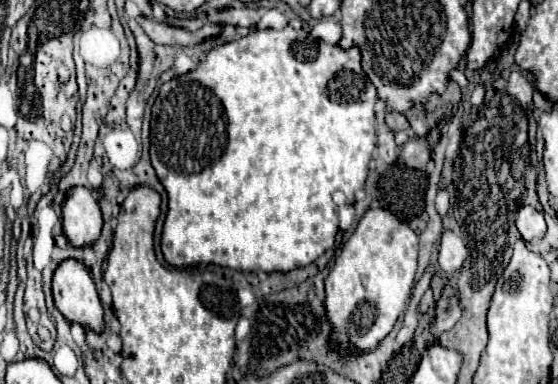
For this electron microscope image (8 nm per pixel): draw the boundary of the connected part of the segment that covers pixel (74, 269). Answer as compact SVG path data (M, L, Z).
M65 259L53 273L55 307L65 319L81 323L95 333L103 331L103 307L87 267L77 259Z

